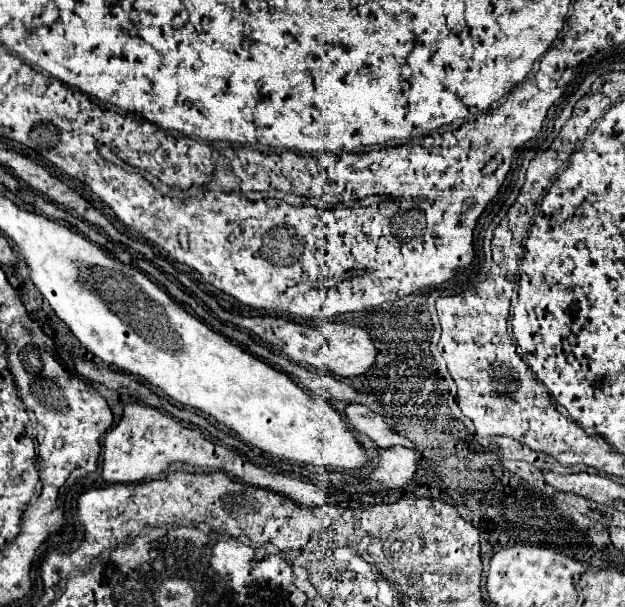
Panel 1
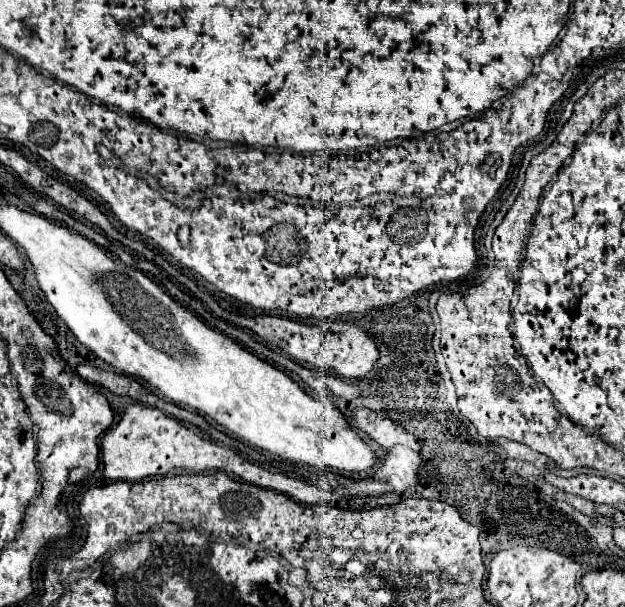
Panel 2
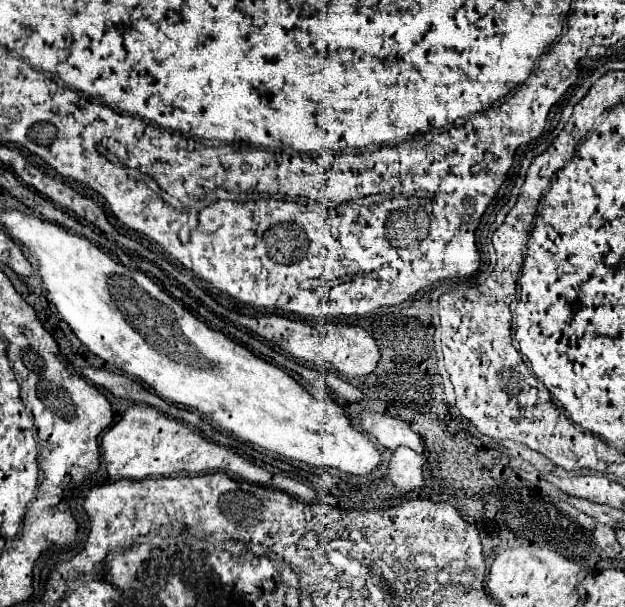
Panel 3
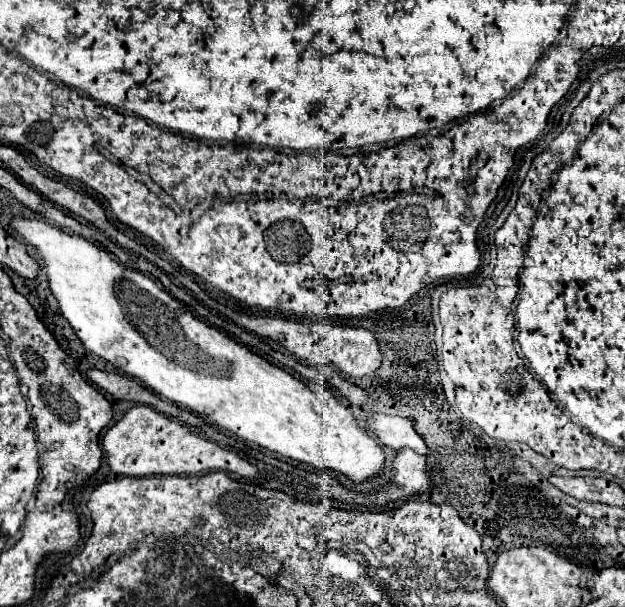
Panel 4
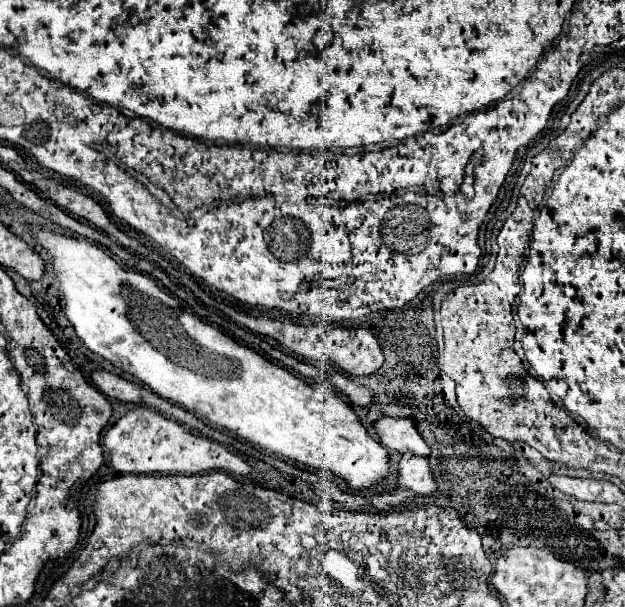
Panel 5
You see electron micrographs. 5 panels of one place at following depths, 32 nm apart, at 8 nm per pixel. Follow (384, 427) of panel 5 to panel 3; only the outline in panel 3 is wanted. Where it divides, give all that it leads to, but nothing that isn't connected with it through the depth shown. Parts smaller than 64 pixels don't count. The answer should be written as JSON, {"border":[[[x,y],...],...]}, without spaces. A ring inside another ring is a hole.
{"border":[[[360,412],[360,428],[368,434],[372,434],[382,446],[388,450],[394,450],[396,446],[410,446],[414,452],[422,452],[422,440],[416,436],[406,422],[398,418],[384,418],[384,414]]]}

